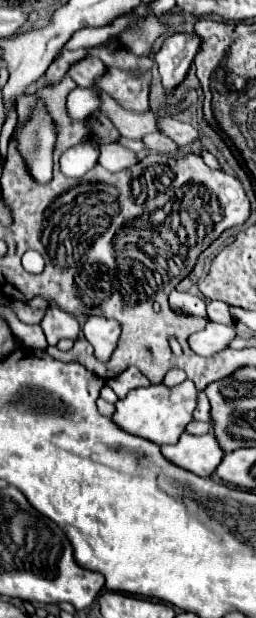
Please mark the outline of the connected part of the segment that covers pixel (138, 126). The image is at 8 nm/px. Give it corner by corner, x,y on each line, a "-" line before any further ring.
99,91
99,111
109,117
113,121
113,125
119,129
119,133
123,137
129,139
141,139
147,133
157,131
155,129
155,115
153,111
143,111
143,113
135,113
125,109
123,105
119,105
111,95
107,95
105,91

